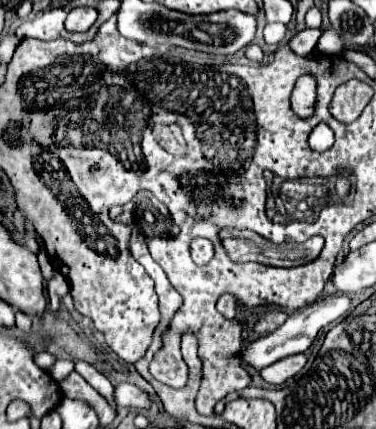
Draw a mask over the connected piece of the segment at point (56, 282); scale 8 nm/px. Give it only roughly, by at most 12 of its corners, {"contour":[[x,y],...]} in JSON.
{"contour":[[64,275],[50,279],[50,291],[62,299],[70,293],[70,283]]}

